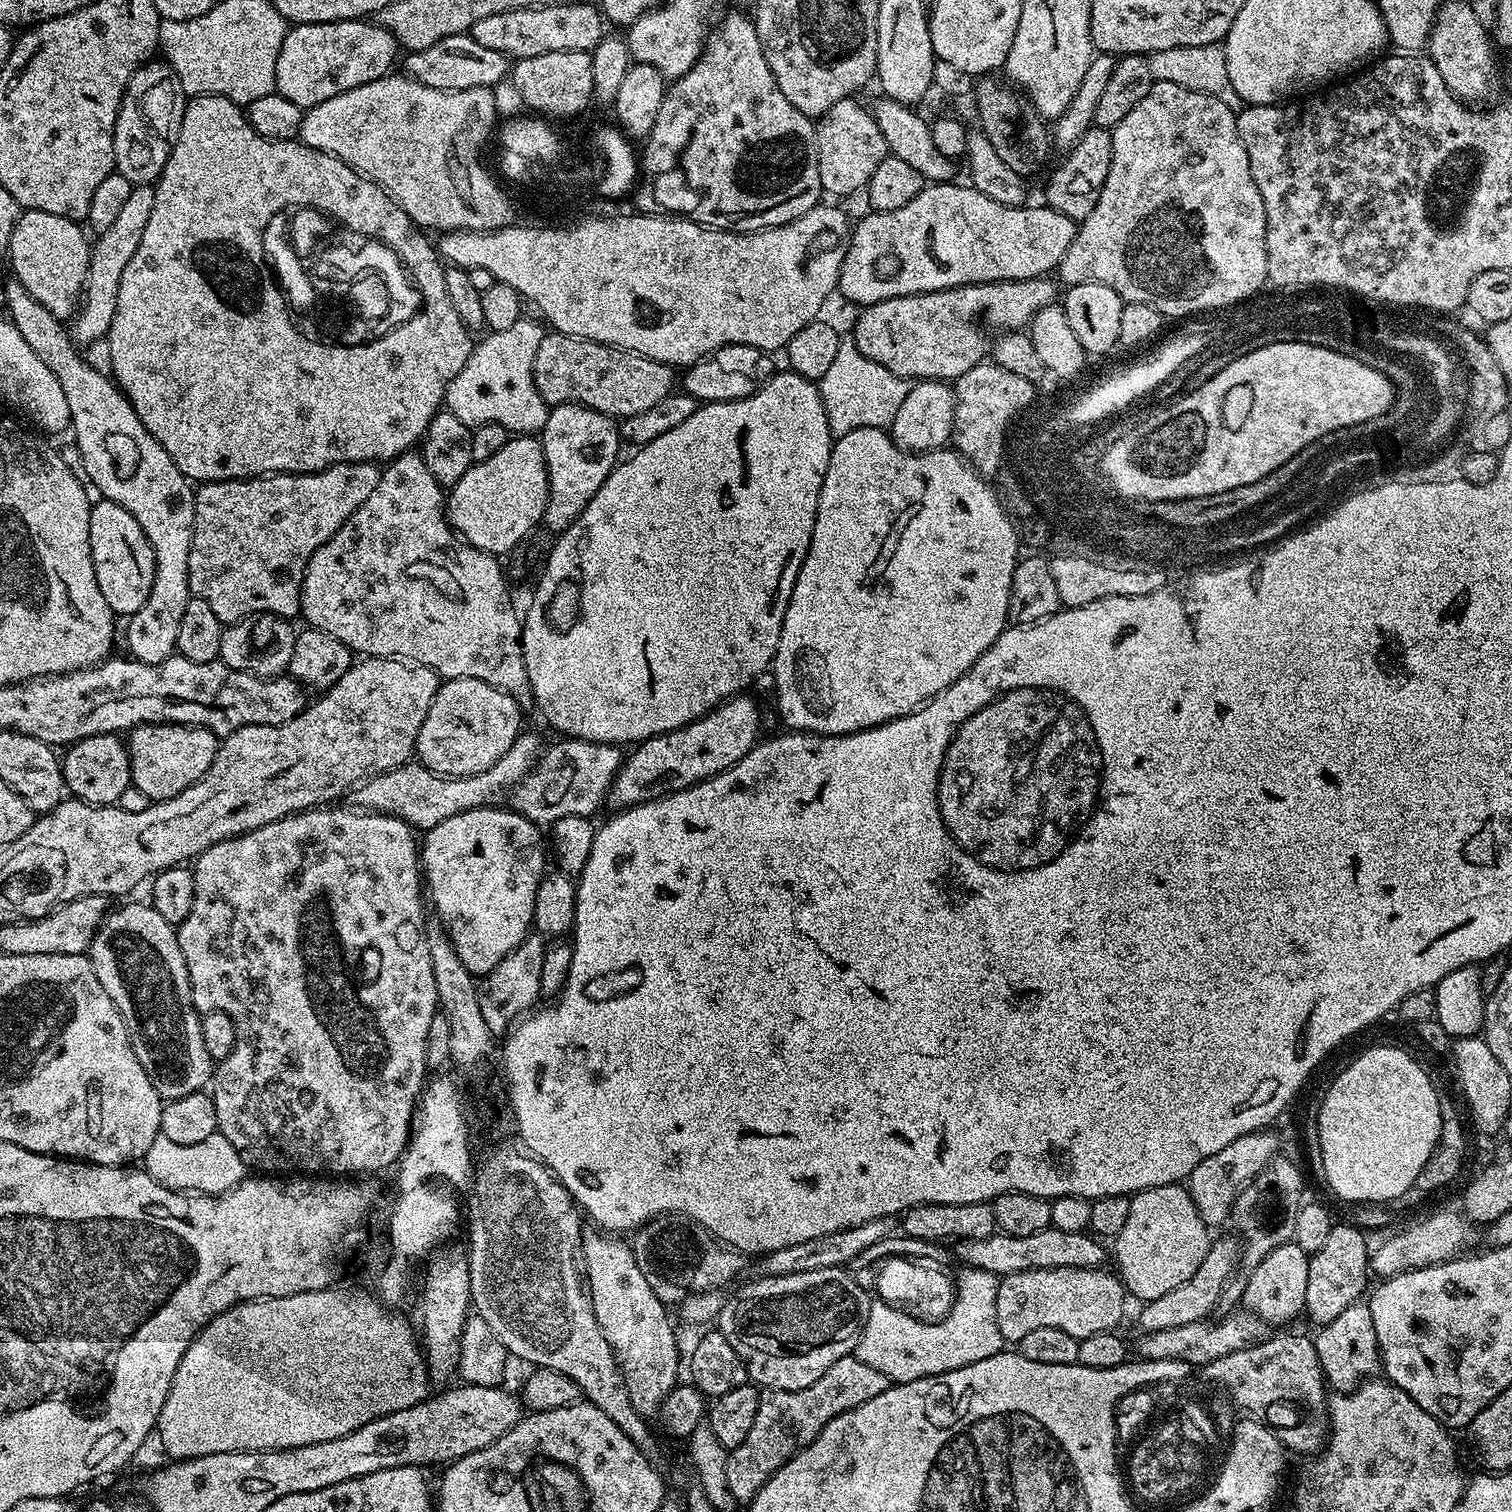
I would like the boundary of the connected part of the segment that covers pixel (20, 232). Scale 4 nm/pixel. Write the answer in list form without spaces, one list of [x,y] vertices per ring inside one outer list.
[[[29,208],[21,211],[18,222],[10,234],[6,259],[12,263],[11,275],[33,298],[38,298],[54,318],[67,321],[75,317],[84,295],[84,283],[90,266],[90,240],[84,237],[85,229],[77,221],[46,214]]]

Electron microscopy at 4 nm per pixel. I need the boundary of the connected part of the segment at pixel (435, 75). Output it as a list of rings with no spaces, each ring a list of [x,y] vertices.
[[[470,34],[442,38],[442,42],[434,42],[434,46],[426,46],[426,50],[421,52],[408,52],[405,57],[403,71],[412,79],[438,90],[492,88],[510,72],[509,57],[498,50],[486,50],[486,46],[478,46]]]

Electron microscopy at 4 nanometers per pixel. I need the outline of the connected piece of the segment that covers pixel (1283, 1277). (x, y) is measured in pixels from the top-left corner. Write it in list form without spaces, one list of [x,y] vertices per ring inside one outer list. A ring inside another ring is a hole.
[[[1289,1242],[1270,1250],[1270,1254],[1266,1254],[1266,1258],[1262,1258],[1262,1262],[1258,1262],[1258,1266],[1254,1266],[1247,1273],[1248,1276],[1244,1280],[1244,1294],[1242,1297],[1243,1307],[1258,1317],[1265,1326],[1272,1326],[1272,1324],[1284,1324],[1280,1326],[1291,1325],[1288,1323],[1296,1315],[1301,1315],[1304,1312],[1306,1277],[1310,1274],[1309,1259],[1309,1253],[1304,1252],[1302,1247],[1295,1242]]]

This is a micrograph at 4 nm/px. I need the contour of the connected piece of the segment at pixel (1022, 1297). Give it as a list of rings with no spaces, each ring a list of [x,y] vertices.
[[[1103,1267],[1051,1268],[1050,1270],[1022,1270],[1003,1277],[998,1286],[996,1321],[1004,1341],[1018,1342],[1026,1338],[1026,1334],[1031,1334],[1033,1330],[1039,1330],[1042,1326],[1063,1330],[1066,1334],[1070,1334],[1070,1338],[1078,1341],[1090,1338],[1090,1334],[1113,1331],[1117,1327],[1115,1324],[1124,1316],[1126,1293],[1119,1275],[1112,1270],[1104,1271]]]

